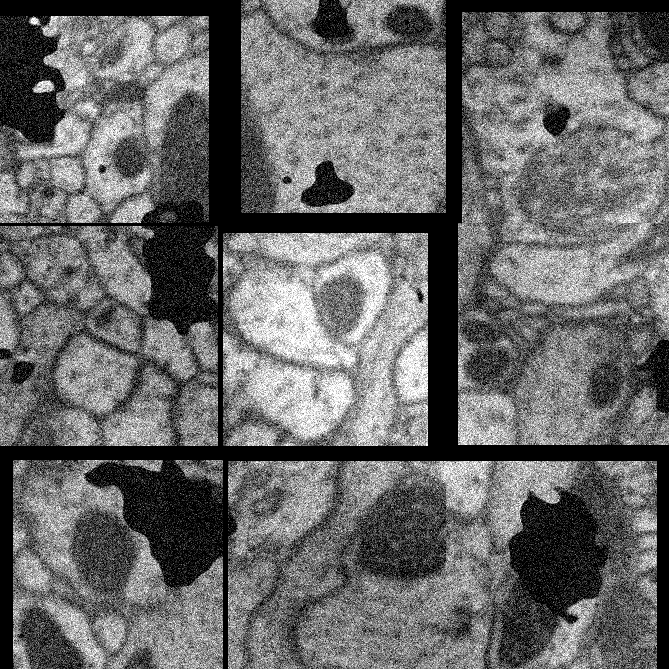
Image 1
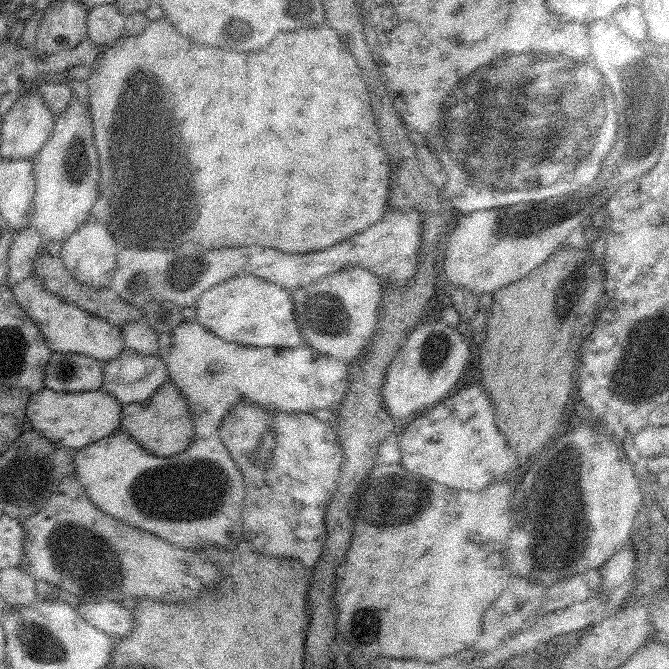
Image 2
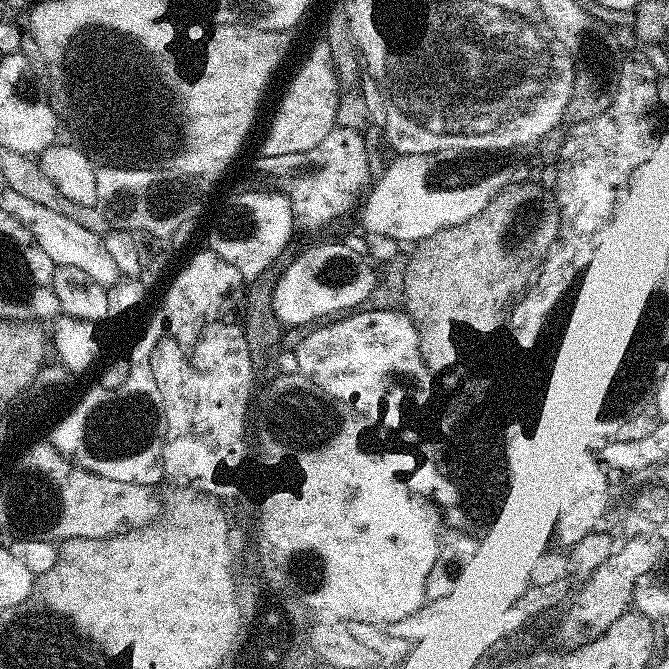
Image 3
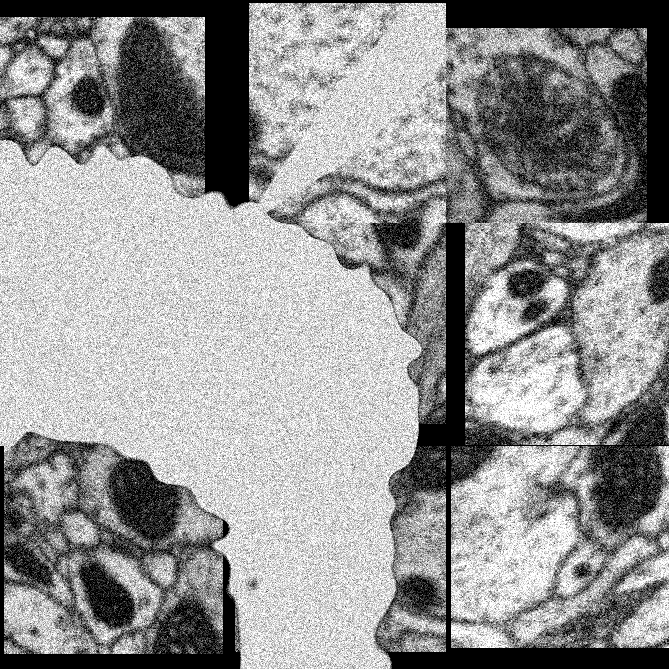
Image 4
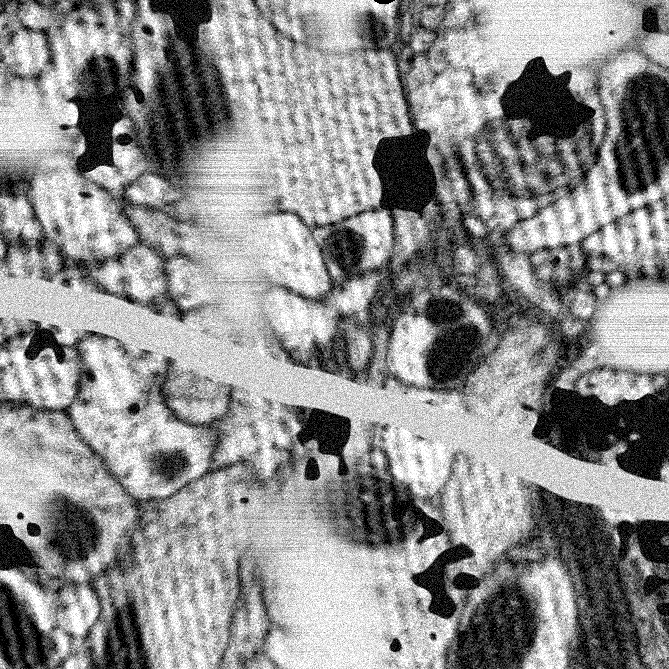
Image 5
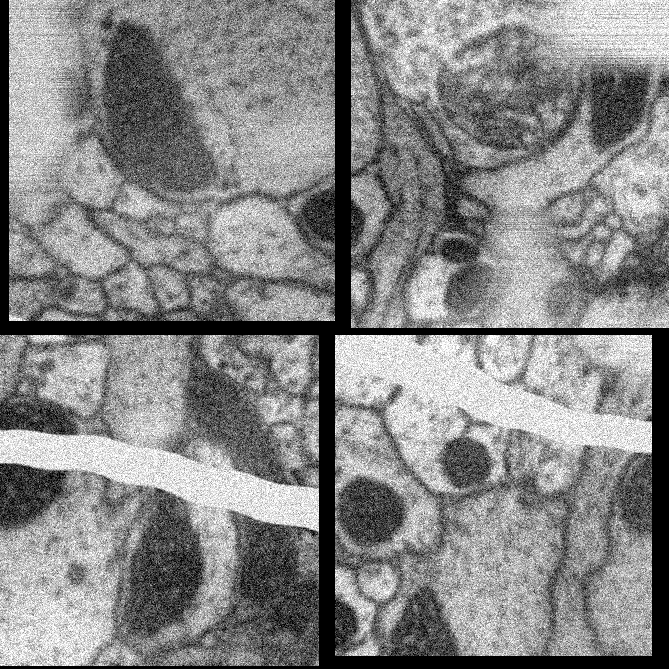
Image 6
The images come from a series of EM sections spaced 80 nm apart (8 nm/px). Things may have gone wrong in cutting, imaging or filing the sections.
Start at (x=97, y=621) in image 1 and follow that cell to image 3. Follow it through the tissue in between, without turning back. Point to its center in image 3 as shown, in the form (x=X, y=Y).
(x=40, y=555)

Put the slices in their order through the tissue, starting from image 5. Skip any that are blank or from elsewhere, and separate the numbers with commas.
5, 6, 1, 4, 2, 3

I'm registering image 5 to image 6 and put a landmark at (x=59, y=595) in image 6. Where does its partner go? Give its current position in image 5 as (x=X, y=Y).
(x=399, y=616)

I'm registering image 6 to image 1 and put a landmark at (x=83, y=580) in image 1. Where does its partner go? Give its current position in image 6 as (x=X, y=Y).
(x=348, y=545)

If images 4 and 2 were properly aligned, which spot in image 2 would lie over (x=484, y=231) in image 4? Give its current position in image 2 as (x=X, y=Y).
(x=403, y=287)

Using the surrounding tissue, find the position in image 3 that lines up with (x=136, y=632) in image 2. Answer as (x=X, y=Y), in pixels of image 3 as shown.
(x=54, y=561)

